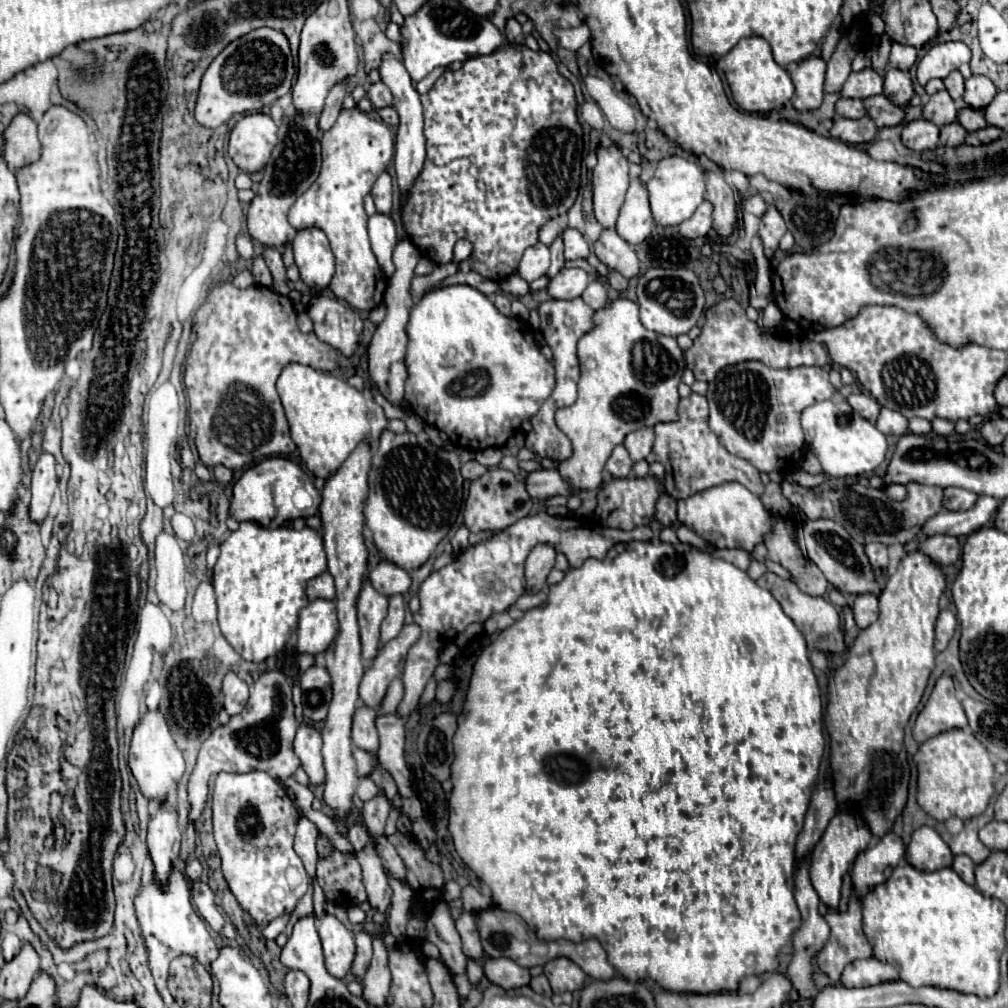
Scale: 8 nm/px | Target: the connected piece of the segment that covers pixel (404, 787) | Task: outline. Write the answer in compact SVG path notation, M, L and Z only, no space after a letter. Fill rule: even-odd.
M386 715L376 721L378 735L380 735L378 761L394 777L398 785L398 793L402 797L412 797L410 771L404 761L406 723L408 723L408 717L398 717L398 715Z

